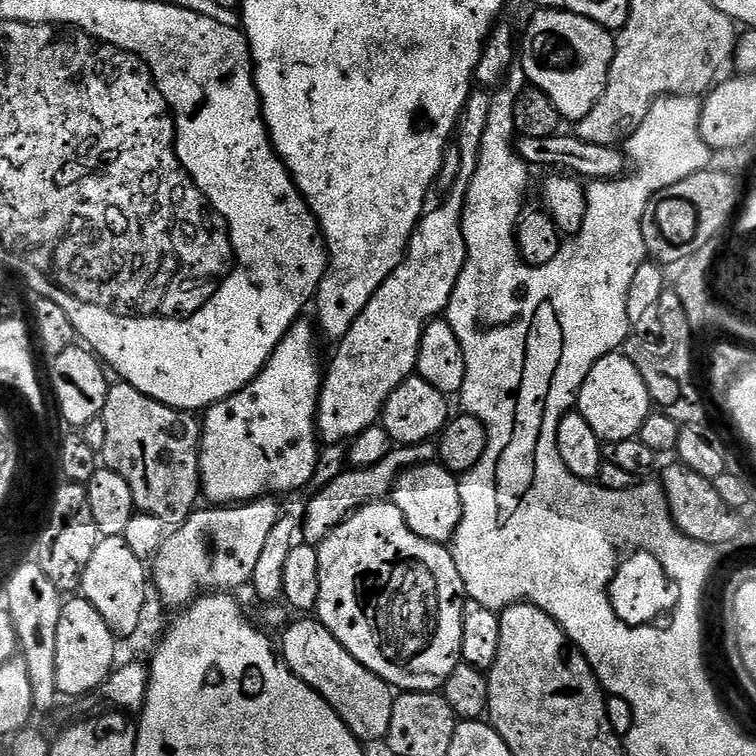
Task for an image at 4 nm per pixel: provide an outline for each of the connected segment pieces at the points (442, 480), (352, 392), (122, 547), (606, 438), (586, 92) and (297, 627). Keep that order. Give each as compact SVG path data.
M433 462L404 472L396 482L394 503L406 518L410 530L435 544L447 545L455 536L462 510L460 481L443 464Z
M453 188L447 191L446 200L442 205L434 211L427 211L421 217L403 263L391 272L386 282L372 295L362 314L339 341L334 360L329 370L327 367L321 385L317 408L317 433L325 445L347 443L355 439L358 433L373 427L383 413L389 394L415 373L424 327L429 321L437 319L447 308L467 258L462 224L465 196L465 191Z
M106 536L94 546L94 555L86 562L86 570L80 579L79 591L102 614L113 636L132 636L140 628L144 616L144 603L150 596L150 572L145 561L138 559L134 550L126 546L123 536Z
M620 350L608 352L594 362L590 374L581 384L575 403L582 418L590 422L590 430L598 434L600 441L610 444L639 437L642 422L646 422L649 412L654 408L637 361L632 361L622 353Z
M540 8L528 24L528 41L522 44L524 72L531 87L545 92L554 102L565 121L579 122L587 118L594 106L604 97L608 85L608 75L612 69L612 59L616 53L616 36L609 29L590 18L582 18L573 12L563 12L560 8Z
M300 618L283 629L282 659L289 670L310 686L334 711L361 742L383 741L390 730L393 689L344 649L342 642L315 618Z

